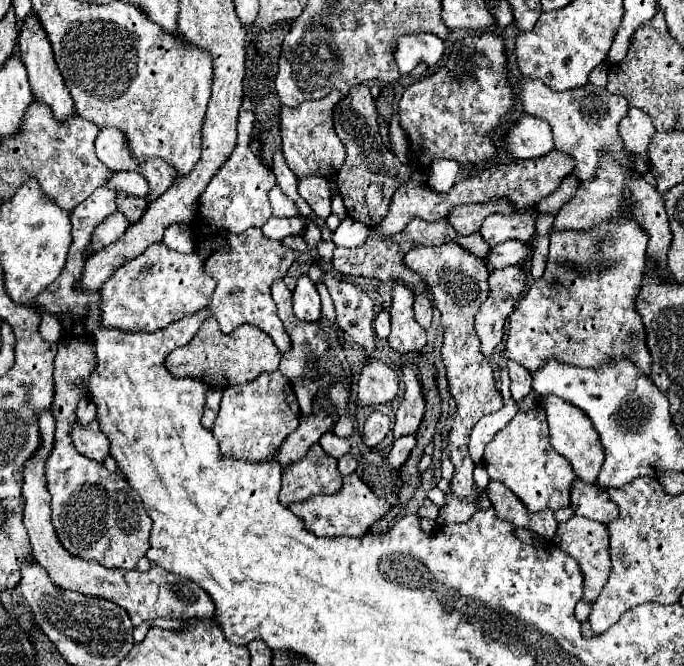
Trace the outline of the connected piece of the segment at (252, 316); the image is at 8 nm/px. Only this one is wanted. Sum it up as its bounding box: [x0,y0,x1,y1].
[204,227,294,353]

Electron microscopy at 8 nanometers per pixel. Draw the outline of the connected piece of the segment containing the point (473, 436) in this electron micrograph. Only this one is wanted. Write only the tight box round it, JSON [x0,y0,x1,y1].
[468,367,518,465]

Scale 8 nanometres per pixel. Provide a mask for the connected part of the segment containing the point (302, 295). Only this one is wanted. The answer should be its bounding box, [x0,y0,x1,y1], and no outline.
[294,275,320,321]

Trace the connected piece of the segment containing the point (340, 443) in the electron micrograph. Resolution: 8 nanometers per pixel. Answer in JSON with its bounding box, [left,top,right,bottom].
[320,433,350,459]

